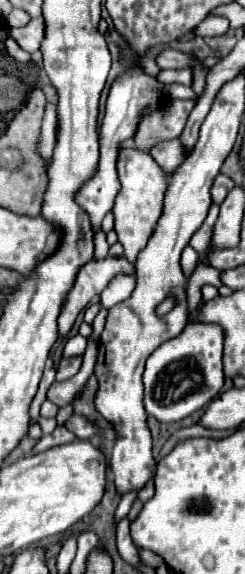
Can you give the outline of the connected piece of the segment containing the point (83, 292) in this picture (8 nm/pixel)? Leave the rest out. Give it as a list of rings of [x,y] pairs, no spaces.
[[[105,258],[101,262],[89,262],[85,264],[79,274],[77,280],[71,288],[71,292],[67,294],[67,302],[63,304],[63,310],[59,314],[59,334],[67,336],[69,330],[75,324],[77,314],[87,308],[87,304],[99,296],[105,286],[109,284],[109,280],[117,274],[133,274],[133,264],[129,264],[125,258]]]

